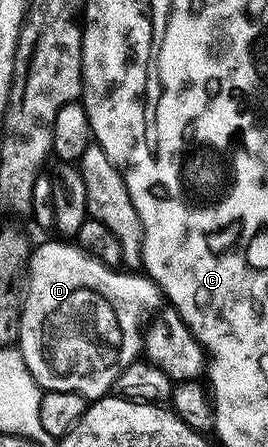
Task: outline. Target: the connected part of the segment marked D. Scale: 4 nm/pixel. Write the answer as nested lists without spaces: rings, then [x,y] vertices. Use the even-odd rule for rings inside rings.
[[[56,240],[38,249],[36,246],[30,252],[27,288],[23,293],[21,307],[19,348],[23,363],[27,363],[27,371],[31,371],[42,390],[71,391],[87,399],[96,399],[106,396],[125,366],[138,360],[143,349],[143,334],[147,329],[145,320],[149,316],[152,318],[162,308],[163,294],[148,275],[137,271],[109,269],[76,244]]]

